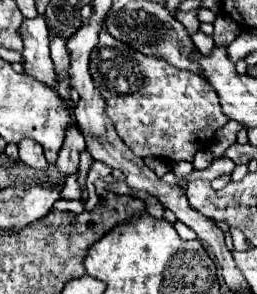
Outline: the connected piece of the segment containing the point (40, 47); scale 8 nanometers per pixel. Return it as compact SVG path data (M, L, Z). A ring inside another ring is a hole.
M44 16L24 20L20 28L24 40L24 74L40 80L42 84L56 88L56 74L48 50L48 28Z

